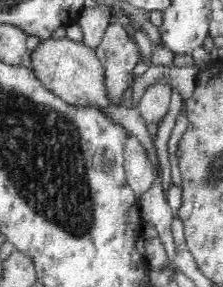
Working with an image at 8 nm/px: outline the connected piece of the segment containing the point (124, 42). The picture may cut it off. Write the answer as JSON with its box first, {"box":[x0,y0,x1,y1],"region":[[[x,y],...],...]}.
{"box":[95,20,141,105],"region":[[[122,20],[109,24],[103,33],[102,42],[95,50],[105,69],[107,98],[114,105],[120,105],[120,101],[123,101],[126,88],[132,82],[132,71],[141,61],[138,45],[128,36],[125,26]]]}

